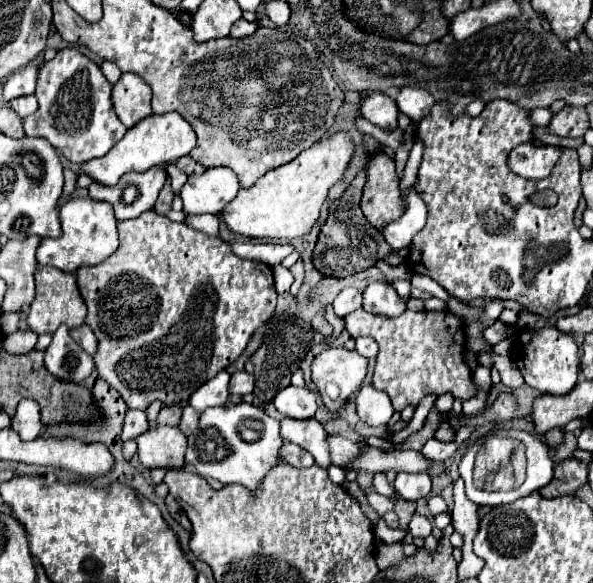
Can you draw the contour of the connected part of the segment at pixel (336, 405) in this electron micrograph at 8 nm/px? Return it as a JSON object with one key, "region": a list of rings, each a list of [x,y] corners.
{"region":[[[328,347],[312,361],[312,383],[316,385],[322,403],[336,413],[354,393],[360,391],[368,371],[368,359],[356,351]]]}

